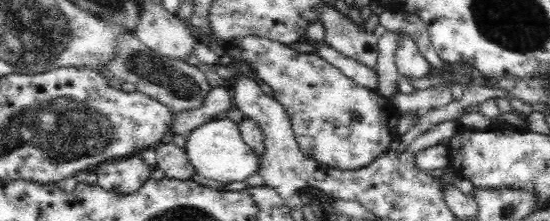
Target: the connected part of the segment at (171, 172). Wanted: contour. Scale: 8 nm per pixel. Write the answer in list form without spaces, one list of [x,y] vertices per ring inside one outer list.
[[[170,139],[154,147],[156,166],[165,173],[166,178],[175,180],[191,180],[195,168],[186,156],[185,150],[178,148]]]

